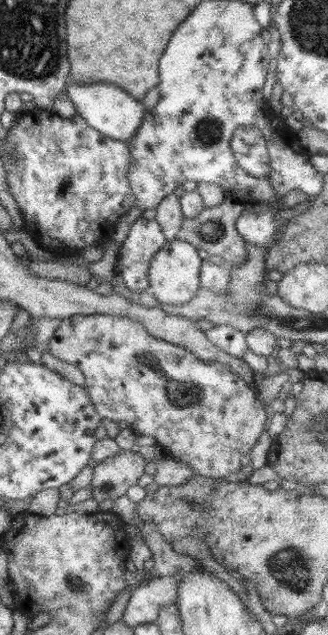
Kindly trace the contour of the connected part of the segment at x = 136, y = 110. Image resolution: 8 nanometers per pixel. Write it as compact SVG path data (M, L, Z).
M69 79L67 93L65 94L73 102L78 114L104 136L125 142L129 141L142 124L142 119L147 113L147 108L141 100L129 95L124 89L107 83L74 83Z

